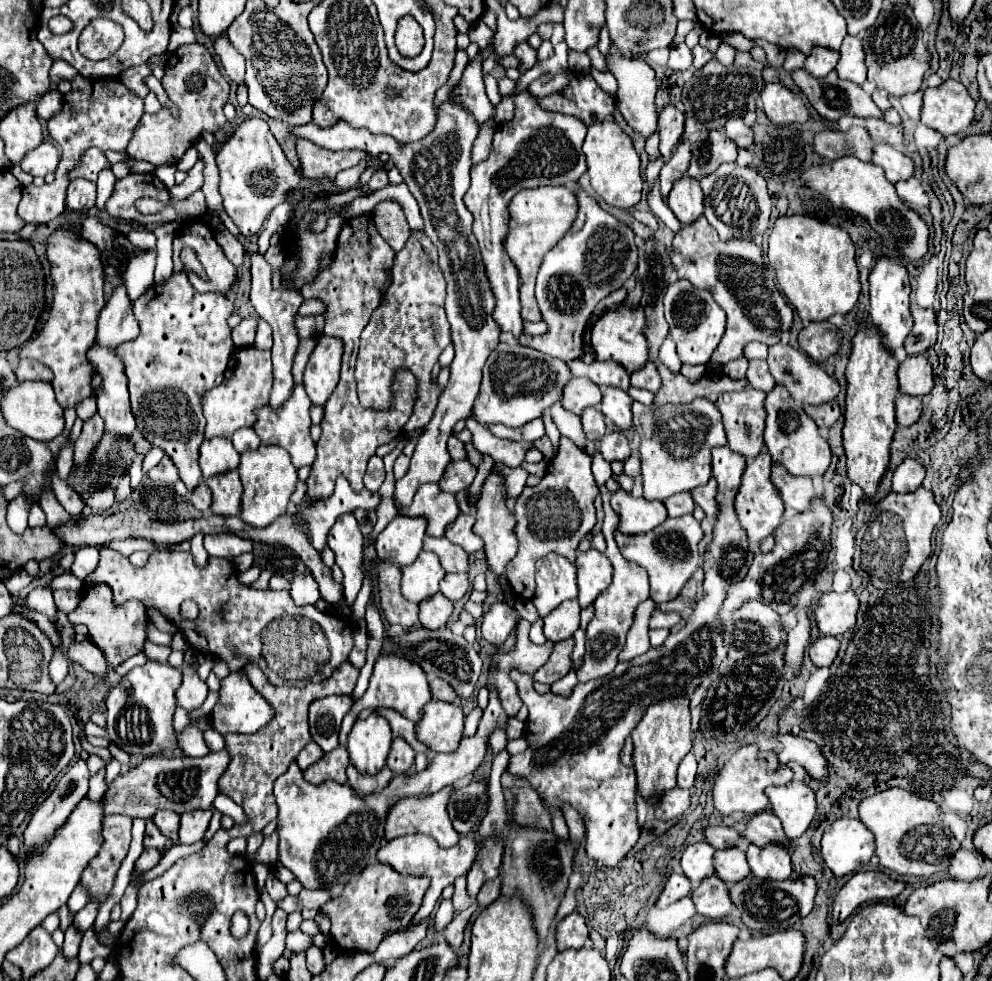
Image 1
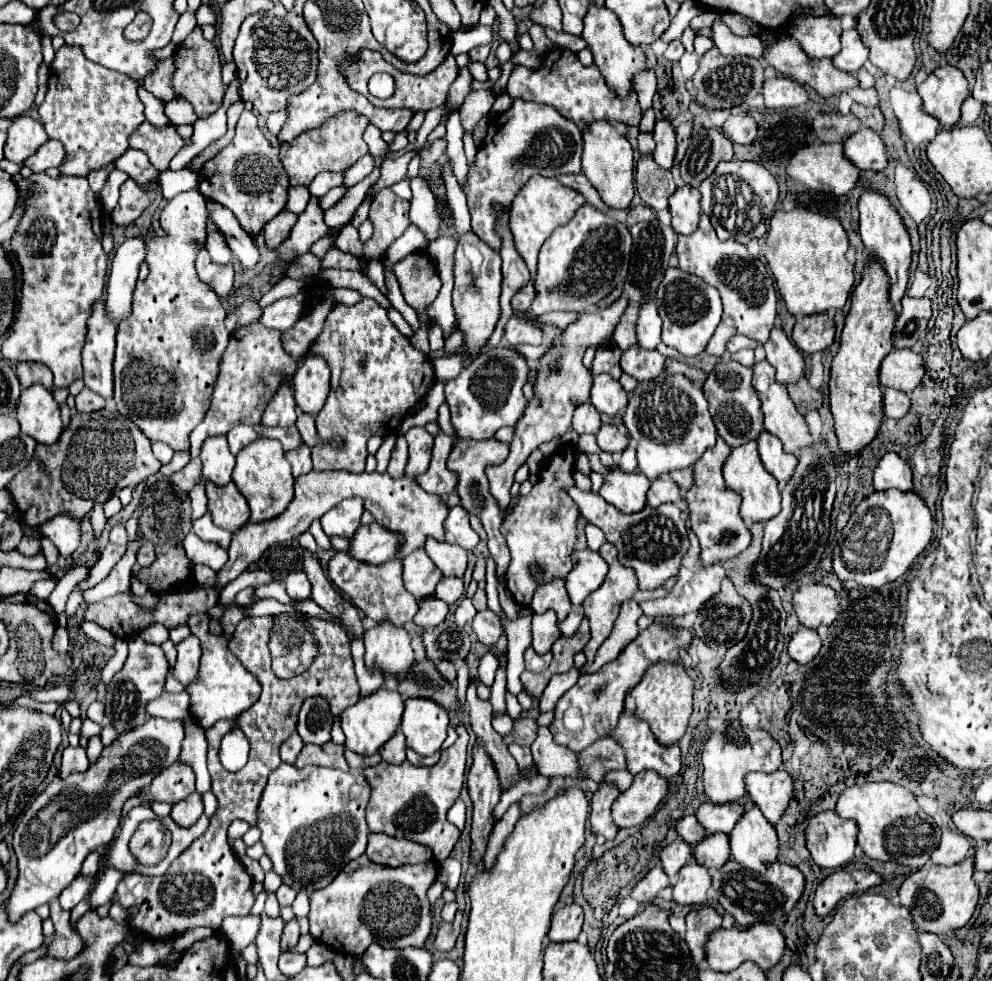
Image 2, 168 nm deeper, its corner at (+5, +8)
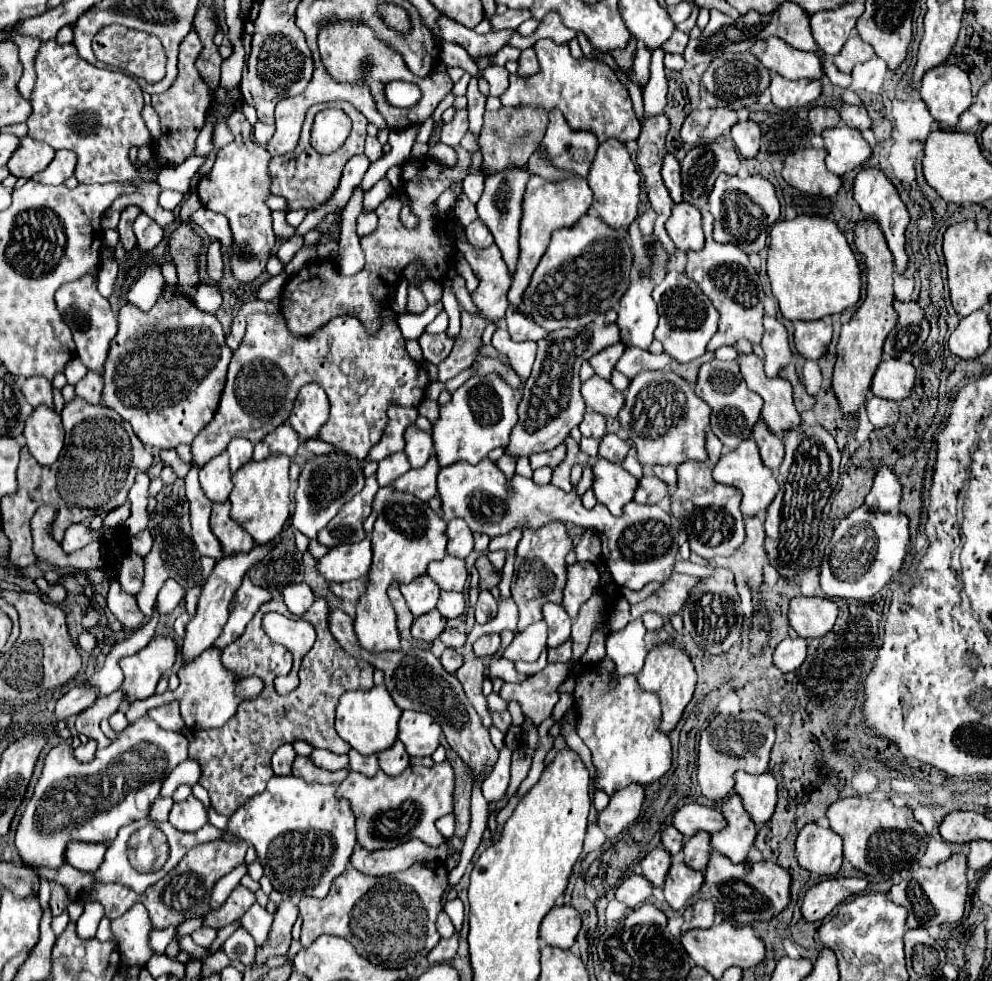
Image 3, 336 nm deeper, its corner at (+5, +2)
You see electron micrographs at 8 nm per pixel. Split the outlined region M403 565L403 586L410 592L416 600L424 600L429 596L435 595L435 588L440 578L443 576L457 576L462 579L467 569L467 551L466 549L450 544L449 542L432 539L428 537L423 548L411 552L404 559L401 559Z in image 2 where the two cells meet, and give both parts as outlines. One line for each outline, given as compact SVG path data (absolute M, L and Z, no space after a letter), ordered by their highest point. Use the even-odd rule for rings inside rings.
M432 537L426 539L423 548L433 564L440 568L443 576L457 576L462 579L468 563L466 549L446 541L439 542Z
M424 548L411 552L404 559L403 565L403 586L416 600L424 600L435 595L435 588L438 585L442 572L433 564L430 556Z

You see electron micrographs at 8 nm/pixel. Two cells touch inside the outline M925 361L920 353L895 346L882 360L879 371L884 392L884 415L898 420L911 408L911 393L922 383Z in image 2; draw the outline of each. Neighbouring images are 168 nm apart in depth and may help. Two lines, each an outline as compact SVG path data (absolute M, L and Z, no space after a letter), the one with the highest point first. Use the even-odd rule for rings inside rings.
M894 346L880 365L880 385L911 395L922 383L924 374L925 361L920 353L911 349L897 349Z
M883 388L884 415L888 419L898 420L906 416L911 408L911 395L895 388Z

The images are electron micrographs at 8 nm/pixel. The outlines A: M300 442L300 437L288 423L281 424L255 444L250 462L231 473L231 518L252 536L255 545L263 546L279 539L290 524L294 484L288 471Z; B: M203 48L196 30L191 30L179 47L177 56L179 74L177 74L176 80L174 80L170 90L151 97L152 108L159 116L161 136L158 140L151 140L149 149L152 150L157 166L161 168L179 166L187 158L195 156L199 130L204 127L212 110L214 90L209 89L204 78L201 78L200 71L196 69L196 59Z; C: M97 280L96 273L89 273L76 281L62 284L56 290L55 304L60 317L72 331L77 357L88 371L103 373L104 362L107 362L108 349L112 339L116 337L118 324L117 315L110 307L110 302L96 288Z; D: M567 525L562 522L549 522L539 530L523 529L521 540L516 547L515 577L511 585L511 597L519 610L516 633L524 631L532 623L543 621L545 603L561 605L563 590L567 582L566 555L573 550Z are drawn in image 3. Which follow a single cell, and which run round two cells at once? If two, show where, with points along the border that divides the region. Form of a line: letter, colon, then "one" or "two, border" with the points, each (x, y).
A: two, border (290, 459), (286, 455), (272, 454), (259, 461), (251, 461)
B: one
C: one
D: one

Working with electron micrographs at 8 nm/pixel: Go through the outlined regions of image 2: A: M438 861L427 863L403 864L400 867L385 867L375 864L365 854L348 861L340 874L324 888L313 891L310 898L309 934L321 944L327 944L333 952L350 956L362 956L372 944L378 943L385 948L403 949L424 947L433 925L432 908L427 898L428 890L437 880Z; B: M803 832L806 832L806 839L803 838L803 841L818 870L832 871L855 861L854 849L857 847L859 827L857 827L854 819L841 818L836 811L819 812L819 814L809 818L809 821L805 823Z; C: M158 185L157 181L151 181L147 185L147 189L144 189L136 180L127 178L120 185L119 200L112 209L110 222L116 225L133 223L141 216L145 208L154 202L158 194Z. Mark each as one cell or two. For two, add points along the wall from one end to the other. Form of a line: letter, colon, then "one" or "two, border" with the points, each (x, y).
A: one
B: one
C: one

